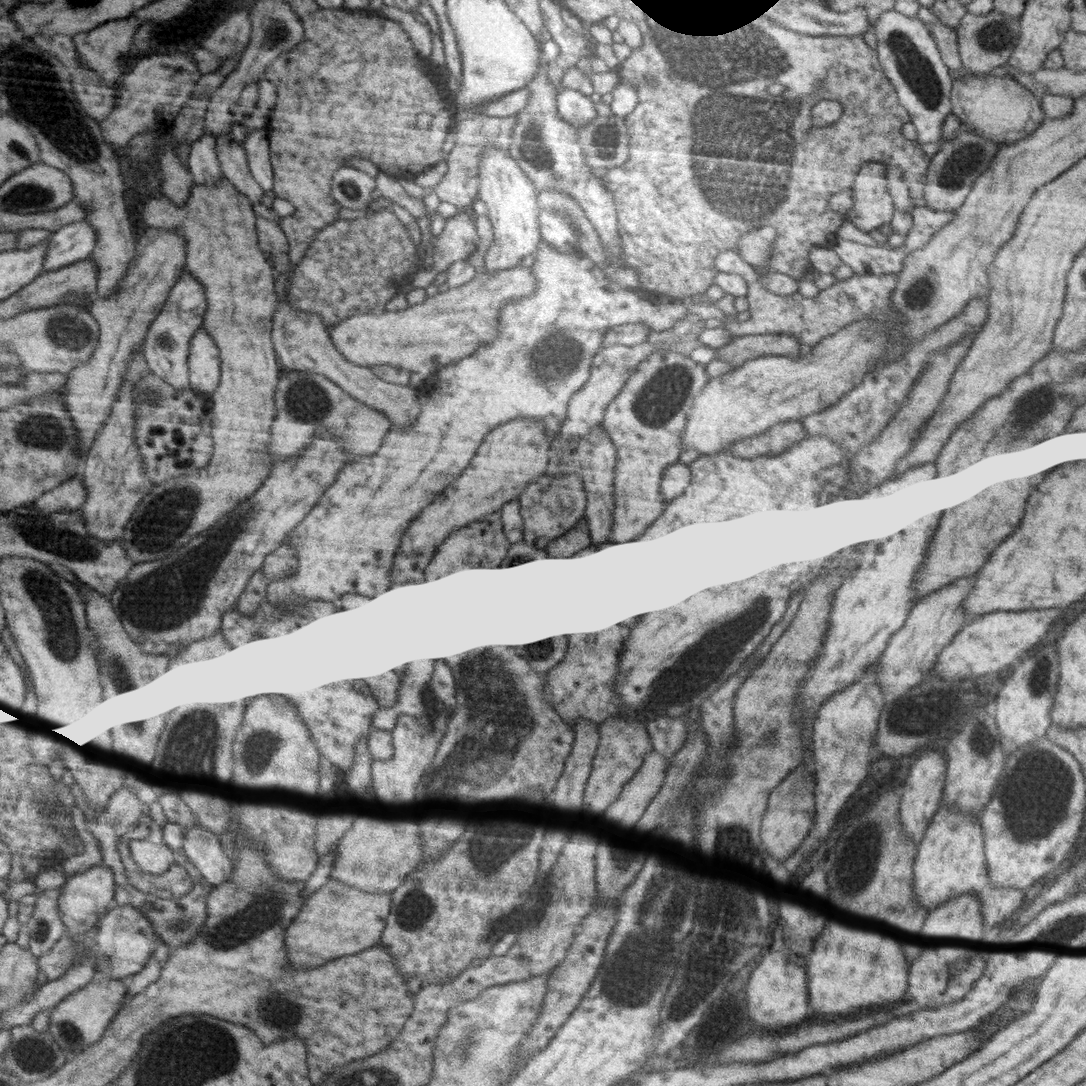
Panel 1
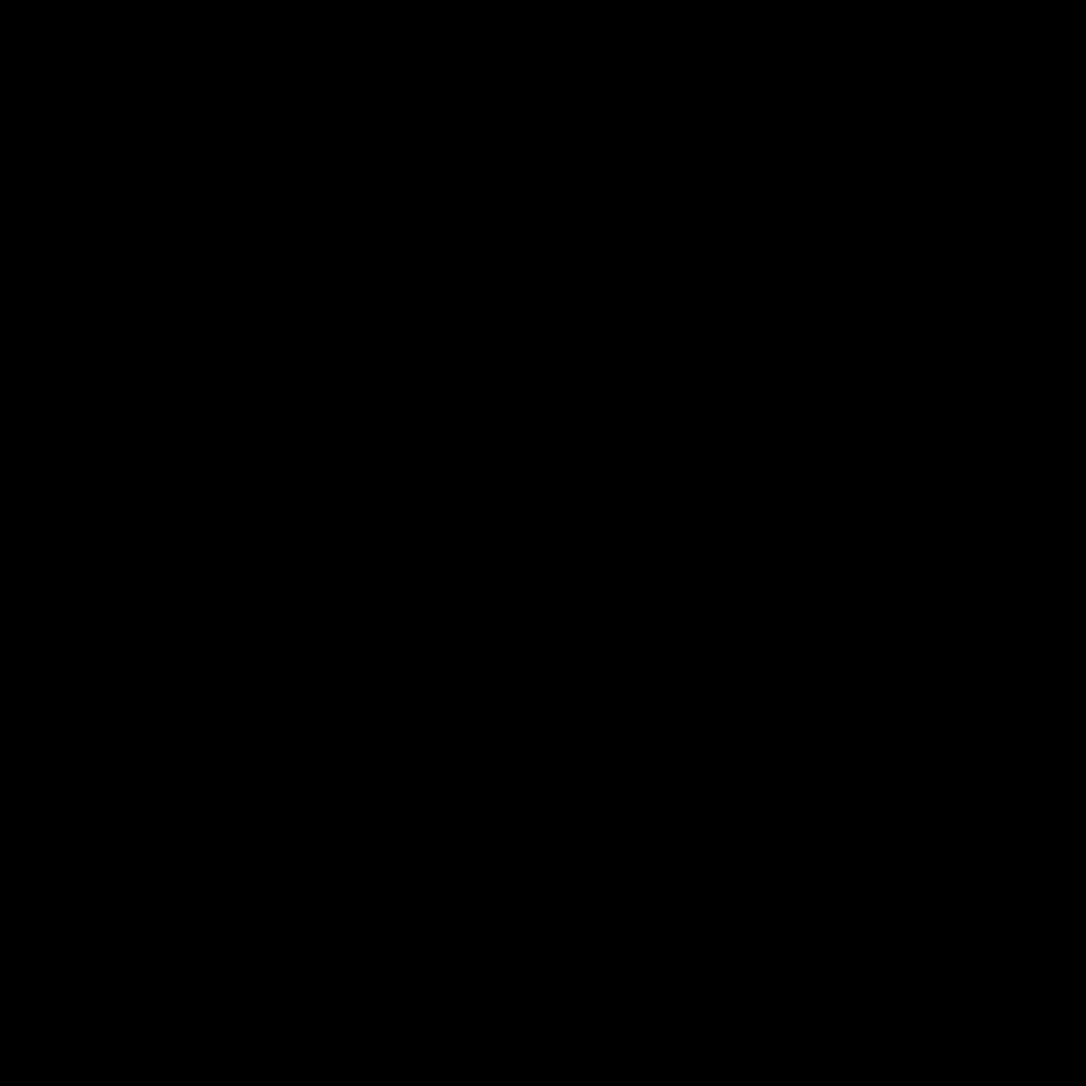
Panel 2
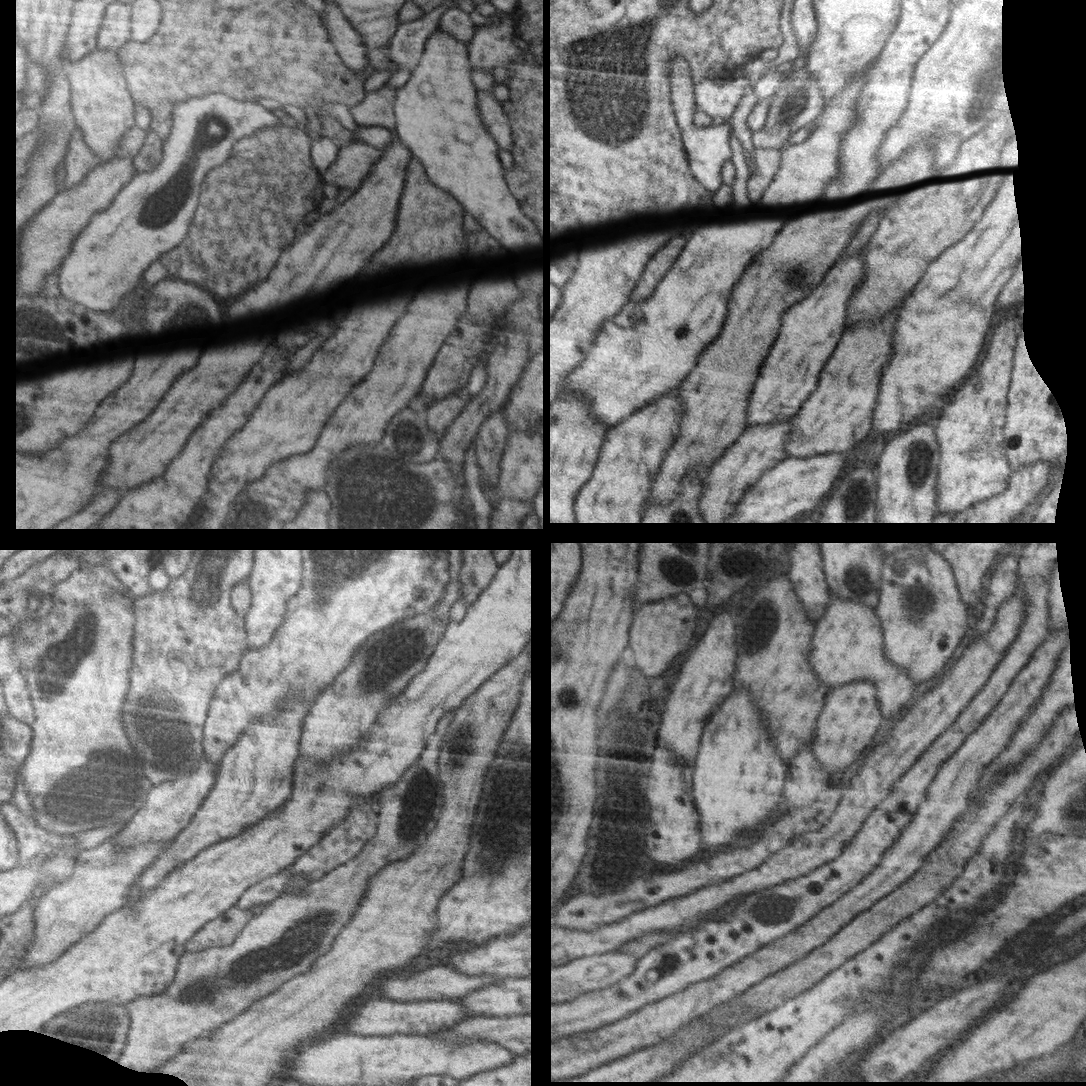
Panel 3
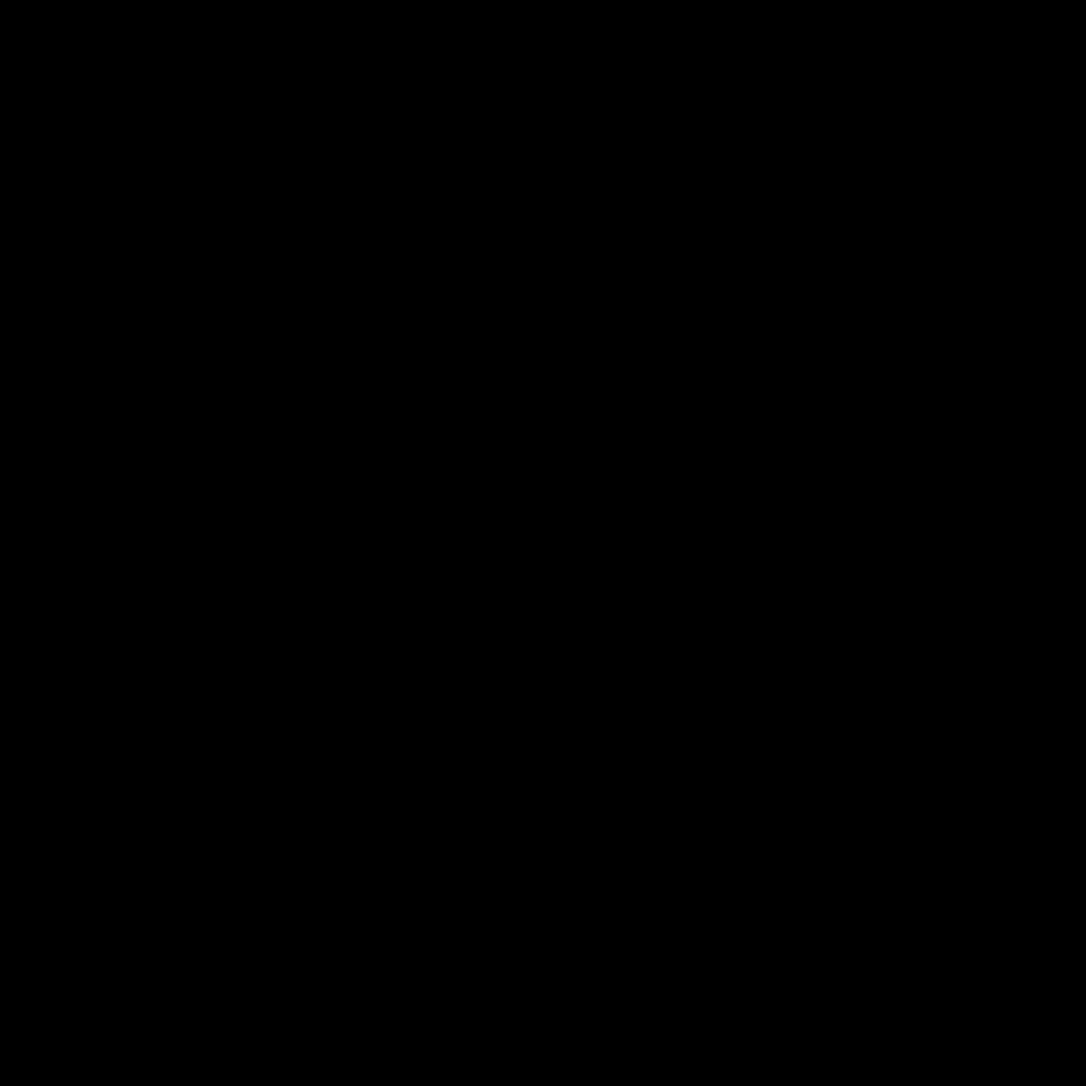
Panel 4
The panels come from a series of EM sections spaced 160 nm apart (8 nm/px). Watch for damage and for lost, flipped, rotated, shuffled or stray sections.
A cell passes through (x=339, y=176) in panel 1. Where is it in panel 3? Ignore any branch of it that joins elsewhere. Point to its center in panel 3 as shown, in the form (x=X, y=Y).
(x=155, y=212)

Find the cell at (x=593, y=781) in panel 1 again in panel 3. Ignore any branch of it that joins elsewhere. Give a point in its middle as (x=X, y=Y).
(x=479, y=566)

